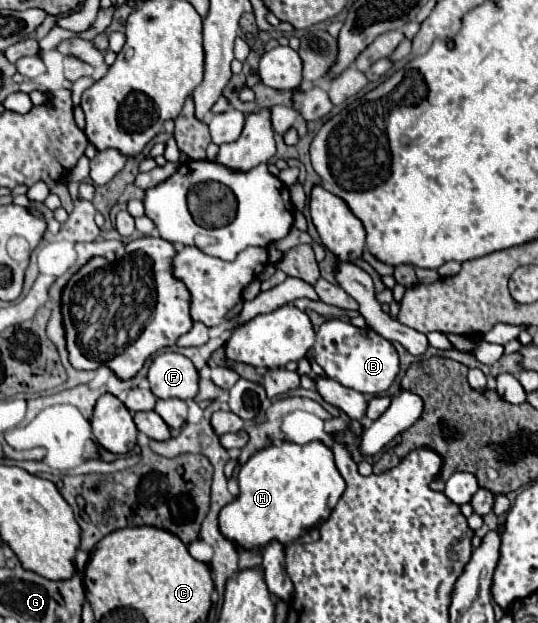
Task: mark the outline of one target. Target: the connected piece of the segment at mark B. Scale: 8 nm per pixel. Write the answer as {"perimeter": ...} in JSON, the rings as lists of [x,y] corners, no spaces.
{"perimeter":[[[338,318],[326,320],[320,326],[316,334],[314,356],[328,378],[340,382],[346,388],[352,388],[360,394],[370,394],[370,396],[376,396],[388,390],[400,370],[398,354],[386,338],[382,338],[380,334],[376,334],[370,328],[364,328],[364,330],[354,328],[352,324],[338,320]]]}

